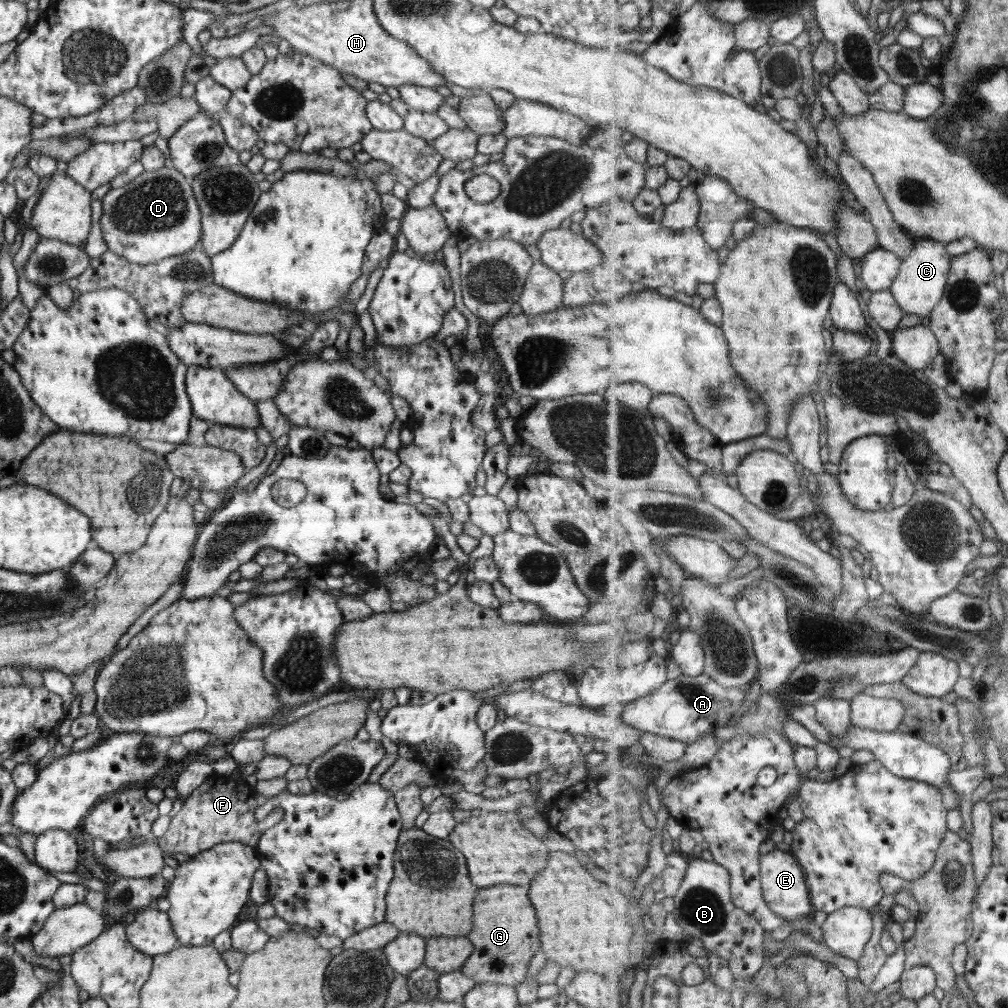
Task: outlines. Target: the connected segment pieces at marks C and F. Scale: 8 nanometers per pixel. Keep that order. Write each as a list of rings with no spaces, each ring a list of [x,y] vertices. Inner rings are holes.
[[[932,236],[916,237],[916,248],[905,259],[902,272],[896,279],[892,292],[898,296],[898,302],[907,313],[930,317],[936,306],[945,297],[952,274],[954,255],[948,248],[948,243],[932,238]]]
[[[212,772],[192,794],[184,800],[178,815],[171,818],[169,829],[159,838],[158,844],[166,854],[182,852],[193,857],[214,845],[228,842],[242,842],[256,847],[264,824],[254,819],[258,802],[254,798],[257,792],[242,778],[231,779]]]

